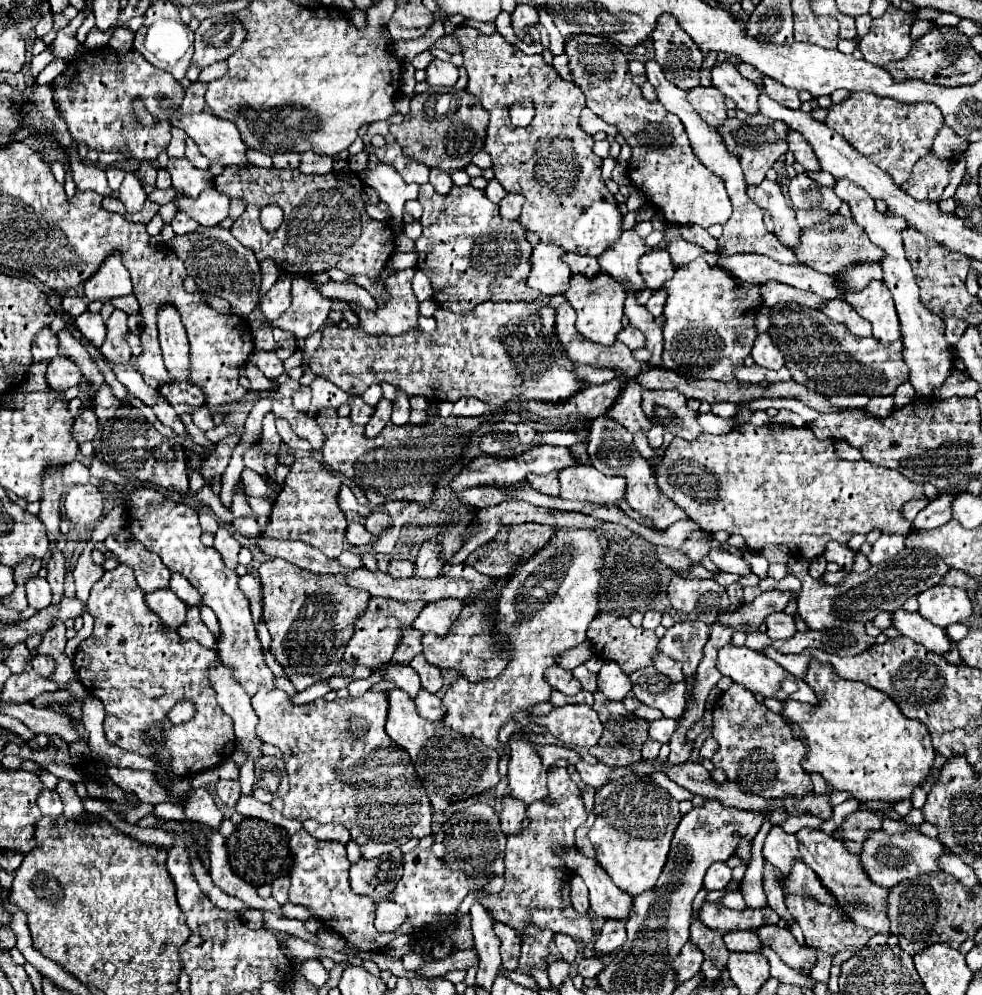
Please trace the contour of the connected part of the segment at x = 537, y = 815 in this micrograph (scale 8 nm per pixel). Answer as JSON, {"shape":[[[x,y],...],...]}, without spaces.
{"shape":[[[555,767],[553,771],[549,771],[549,799],[553,799],[555,805],[547,805],[545,801],[531,803],[531,807],[527,807],[527,817],[531,821],[529,827],[507,839],[505,857],[503,857],[505,859],[503,891],[497,895],[485,895],[481,891],[475,891],[469,895],[469,901],[479,901],[483,905],[489,905],[491,915],[497,921],[513,927],[517,933],[523,933],[527,925],[535,925],[535,927],[547,927],[551,931],[563,931],[577,941],[589,943],[593,939],[591,919],[589,915],[577,913],[569,901],[569,883],[573,873],[549,849],[553,843],[573,845],[575,829],[583,825],[587,819],[587,811],[583,807],[579,787],[571,779],[567,769]]]}

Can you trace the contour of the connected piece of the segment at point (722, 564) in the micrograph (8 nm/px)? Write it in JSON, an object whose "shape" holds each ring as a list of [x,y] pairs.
{"shape":[[[711,549],[709,557],[719,567],[719,571],[739,575],[751,573],[747,561],[739,553],[729,553],[729,551],[723,551],[723,549]]]}

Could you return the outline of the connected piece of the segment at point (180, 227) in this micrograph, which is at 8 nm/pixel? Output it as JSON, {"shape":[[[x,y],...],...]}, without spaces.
{"shape":[[[177,213],[171,225],[173,225],[173,229],[175,229],[175,233],[177,233],[177,235],[193,233],[193,231],[199,227],[199,223],[197,223],[195,219],[191,219],[187,213]]]}

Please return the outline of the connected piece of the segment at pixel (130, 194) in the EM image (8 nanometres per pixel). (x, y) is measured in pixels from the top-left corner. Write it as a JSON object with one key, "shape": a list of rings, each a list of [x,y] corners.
{"shape":[[[127,173],[121,187],[119,187],[119,199],[123,201],[127,213],[135,213],[143,209],[143,203],[147,199],[145,189],[141,187],[139,179],[133,173]]]}

